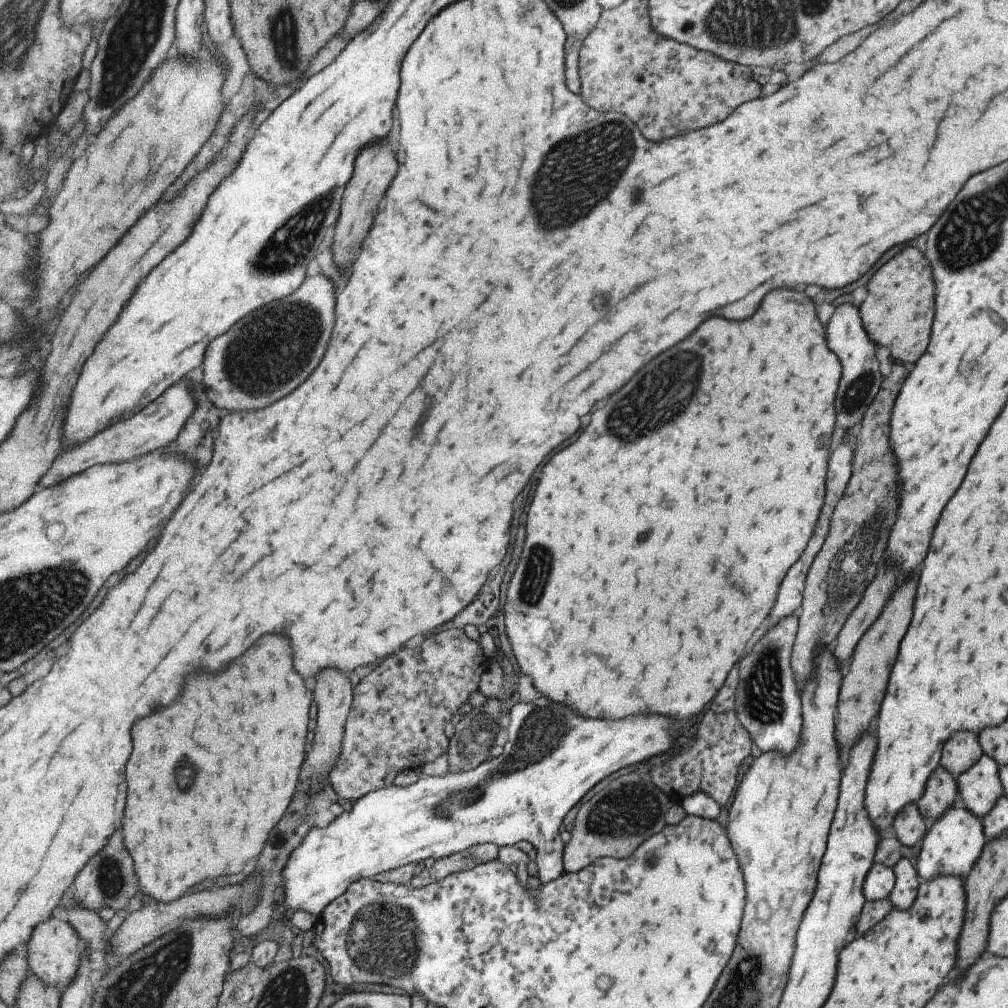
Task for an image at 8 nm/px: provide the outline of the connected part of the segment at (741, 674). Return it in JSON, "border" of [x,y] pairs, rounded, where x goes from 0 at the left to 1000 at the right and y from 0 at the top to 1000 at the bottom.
{"border":[[[787,608],[777,611],[767,623],[759,623],[753,633],[743,635],[737,651],[731,657],[728,707],[752,746],[769,742],[781,748],[789,742],[794,731],[796,704],[788,667],[783,661],[791,624],[792,613]]]}

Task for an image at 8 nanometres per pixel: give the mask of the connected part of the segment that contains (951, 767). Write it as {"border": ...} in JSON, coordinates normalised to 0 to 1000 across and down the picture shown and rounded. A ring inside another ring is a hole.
{"border":[[[947,726],[936,738],[934,758],[938,760],[938,764],[941,768],[948,772],[950,768],[964,761],[974,747],[967,728],[963,728],[963,726]]]}

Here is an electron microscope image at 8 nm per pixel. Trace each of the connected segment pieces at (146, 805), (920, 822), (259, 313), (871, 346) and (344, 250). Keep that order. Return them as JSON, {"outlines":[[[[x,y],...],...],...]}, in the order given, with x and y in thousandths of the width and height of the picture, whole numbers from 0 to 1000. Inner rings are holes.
{"outlines":[[[[279,629],[261,631],[247,645],[249,645],[247,649],[239,651],[239,655],[233,655],[217,671],[207,669],[207,667],[191,667],[191,671],[186,673],[182,688],[174,698],[144,710],[142,714],[136,716],[136,720],[132,724],[134,746],[132,746],[132,754],[128,756],[128,798],[126,798],[126,806],[124,806],[124,817],[122,817],[124,823],[122,825],[124,825],[126,843],[136,853],[135,862],[139,869],[139,885],[145,896],[174,893],[174,891],[180,891],[191,879],[195,879],[207,871],[213,873],[223,867],[235,867],[235,865],[243,863],[245,855],[259,847],[269,823],[281,813],[281,810],[285,808],[285,804],[291,796],[295,778],[299,774],[299,762],[305,754],[305,730],[307,730],[307,720],[309,720],[307,708],[309,708],[309,700],[311,700],[311,687],[305,683],[303,673],[293,665],[293,659],[291,659],[293,647],[289,643],[287,631],[279,631]],[[213,692],[215,692],[215,712],[219,716],[223,714],[225,724],[229,726],[225,730],[213,730]]],[[[909,797],[898,798],[894,806],[889,806],[886,813],[886,825],[889,832],[899,840],[905,840],[915,832],[921,820],[921,815],[916,812],[909,801]]],[[[322,271],[305,273],[302,281],[287,294],[264,302],[231,322],[223,331],[211,337],[204,349],[200,379],[208,398],[226,409],[254,408],[273,401],[295,387],[318,361],[330,331],[334,313],[336,290],[331,278]]],[[[834,302],[832,306],[828,306],[826,313],[822,315],[818,323],[818,331],[820,331],[820,345],[832,355],[834,365],[836,365],[834,375],[832,375],[832,385],[830,385],[828,427],[832,429],[838,429],[840,425],[848,427],[875,378],[872,359],[868,354],[870,343],[854,323],[850,304],[846,302]]],[[[382,139],[382,143],[378,143],[378,147],[366,147],[362,151],[362,155],[358,155],[358,159],[354,159],[354,171],[352,171],[350,179],[346,181],[346,187],[342,189],[342,202],[340,202],[337,217],[333,221],[329,244],[331,257],[339,271],[346,272],[348,269],[348,264],[361,241],[362,234],[364,234],[366,226],[370,224],[370,216],[374,212],[376,198],[380,198],[382,188],[386,187],[386,183],[390,181],[390,177],[394,173],[394,165],[396,163],[392,159],[392,151],[388,149],[384,139]]]]}

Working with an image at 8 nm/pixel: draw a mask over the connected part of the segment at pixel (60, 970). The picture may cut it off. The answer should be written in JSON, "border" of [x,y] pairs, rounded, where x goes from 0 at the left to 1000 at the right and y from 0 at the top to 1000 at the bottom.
{"border":[[[51,911],[37,925],[33,925],[33,933],[29,935],[28,951],[31,965],[41,969],[48,977],[57,977],[64,980],[72,974],[76,963],[79,962],[79,954],[82,944],[81,929],[67,914],[63,915],[59,911]]]}

